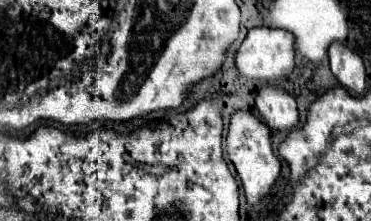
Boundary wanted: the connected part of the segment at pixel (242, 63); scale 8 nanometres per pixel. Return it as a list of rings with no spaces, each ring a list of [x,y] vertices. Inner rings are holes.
[[[254,27],[248,31],[246,39],[242,41],[236,53],[236,67],[238,71],[252,81],[268,81],[273,83],[280,77],[288,77],[294,69],[294,35],[284,29],[270,29],[270,27]]]

